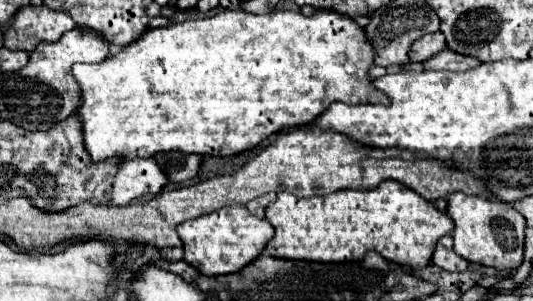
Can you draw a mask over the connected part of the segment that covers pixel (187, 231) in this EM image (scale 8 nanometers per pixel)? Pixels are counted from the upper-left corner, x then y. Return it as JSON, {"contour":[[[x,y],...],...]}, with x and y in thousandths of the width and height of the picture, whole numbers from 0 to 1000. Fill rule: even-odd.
{"contour":[[[428,678],[398,711],[341,738],[334,751],[334,777],[345,811],[345,864],[383,917],[409,917],[447,904],[488,850],[514,784],[514,751],[503,731],[488,731],[469,711],[458,684]]]}

